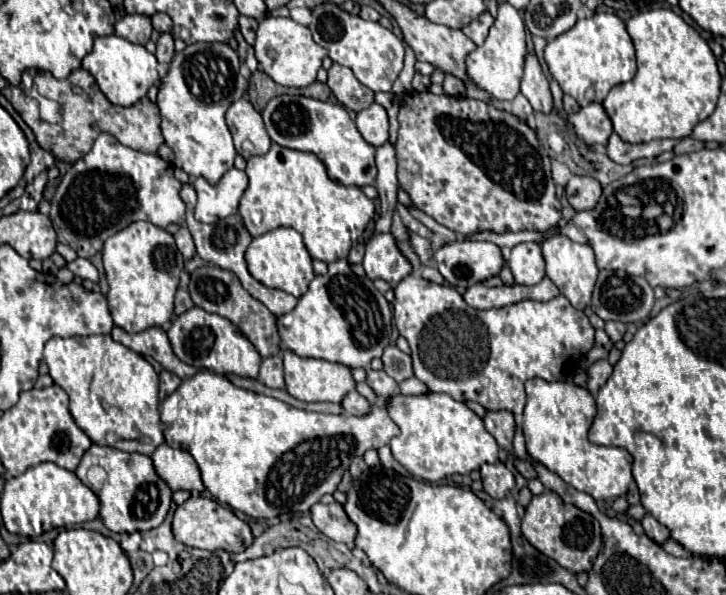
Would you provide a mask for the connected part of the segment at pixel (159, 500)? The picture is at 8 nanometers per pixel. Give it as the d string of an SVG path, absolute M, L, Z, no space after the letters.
M92 445L84 453L84 457L76 469L78 479L86 479L86 471L92 467L90 463L104 467L108 473L102 489L98 491L98 499L100 499L100 517L110 531L114 531L114 533L148 531L148 529L158 527L164 521L164 517L170 509L172 491L156 475L150 457L140 455L140 453L124 453L124 451L118 451L112 447Z

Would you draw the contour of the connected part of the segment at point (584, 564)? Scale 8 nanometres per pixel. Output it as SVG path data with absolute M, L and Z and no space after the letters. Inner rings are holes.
M548 489L540 495L534 495L530 505L526 507L526 515L522 519L522 535L532 547L554 559L570 573L590 571L602 547L598 521L592 515L576 509L574 505L566 505L556 493Z

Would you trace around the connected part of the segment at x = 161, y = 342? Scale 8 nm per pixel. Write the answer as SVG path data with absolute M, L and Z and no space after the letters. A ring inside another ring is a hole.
M114 327L112 329L112 339L122 343L124 347L136 351L136 353L142 353L142 355L148 355L152 359L156 359L164 369L168 369L170 373L176 373L180 379L186 379L190 375L196 373L194 367L182 363L174 353L172 353L172 347L170 347L170 341L168 341L168 335L164 333L164 329L156 327L156 329L146 329L144 333L136 333L136 335L130 335L130 333L124 333L120 327Z

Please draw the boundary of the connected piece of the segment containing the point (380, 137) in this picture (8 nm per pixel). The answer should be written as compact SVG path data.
M372 103L368 109L358 113L356 127L358 127L358 131L366 143L370 143L372 147L382 147L388 141L386 109L378 103Z

